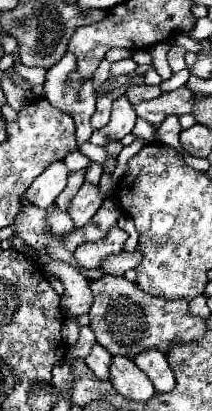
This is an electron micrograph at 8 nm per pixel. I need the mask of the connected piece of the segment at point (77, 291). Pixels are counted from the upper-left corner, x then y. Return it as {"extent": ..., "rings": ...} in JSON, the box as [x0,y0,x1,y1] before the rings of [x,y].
{"extent":[35,252,93,318],"rings":[[[35,252],[35,260],[41,264],[43,272],[53,272],[53,276],[63,282],[65,294],[61,296],[61,310],[65,312],[65,316],[77,318],[87,314],[93,304],[89,282],[73,266],[59,262],[43,252]]]}

